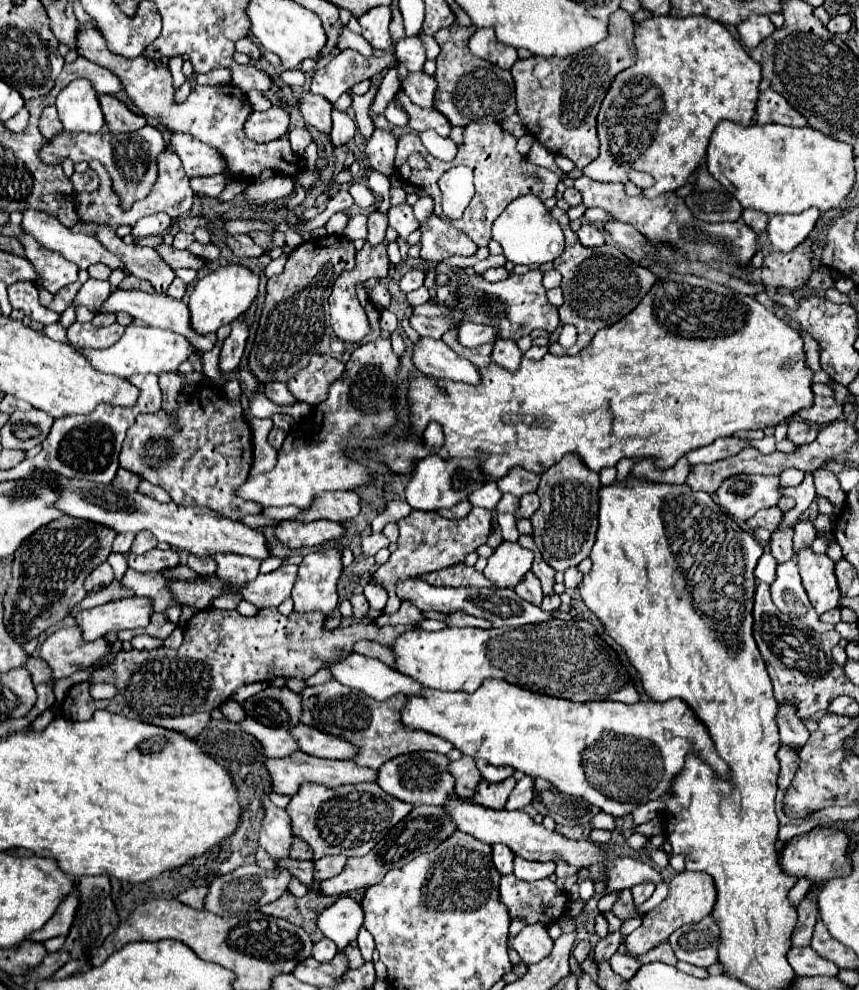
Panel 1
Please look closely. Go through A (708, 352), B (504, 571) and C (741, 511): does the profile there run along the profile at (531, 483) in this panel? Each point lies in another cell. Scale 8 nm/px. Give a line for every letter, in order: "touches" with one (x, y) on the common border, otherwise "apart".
A: touches (518, 467)
B: apart
C: apart

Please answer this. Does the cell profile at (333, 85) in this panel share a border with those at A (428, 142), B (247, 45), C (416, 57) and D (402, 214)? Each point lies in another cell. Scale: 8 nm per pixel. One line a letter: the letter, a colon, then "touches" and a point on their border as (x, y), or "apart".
A: apart
B: apart
C: touches (399, 62)
D: apart

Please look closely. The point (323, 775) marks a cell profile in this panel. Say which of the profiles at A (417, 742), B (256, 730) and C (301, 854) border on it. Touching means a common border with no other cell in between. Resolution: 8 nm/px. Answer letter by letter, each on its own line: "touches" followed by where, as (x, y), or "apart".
A: touches (362, 765)
B: touches (281, 756)
C: apart

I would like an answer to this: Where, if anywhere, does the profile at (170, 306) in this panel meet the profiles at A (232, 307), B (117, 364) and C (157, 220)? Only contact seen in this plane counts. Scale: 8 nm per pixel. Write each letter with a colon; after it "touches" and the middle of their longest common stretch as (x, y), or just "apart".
A: touches (192, 325)
B: touches (172, 332)
C: apart

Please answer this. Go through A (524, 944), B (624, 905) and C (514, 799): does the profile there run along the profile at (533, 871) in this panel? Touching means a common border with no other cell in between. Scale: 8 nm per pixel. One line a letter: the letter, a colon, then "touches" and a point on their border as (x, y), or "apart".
A: apart
B: apart
C: apart

